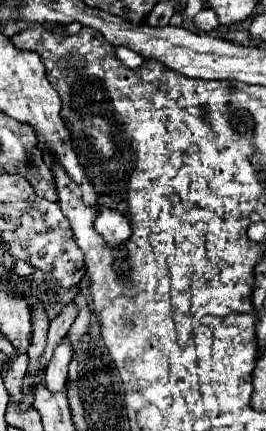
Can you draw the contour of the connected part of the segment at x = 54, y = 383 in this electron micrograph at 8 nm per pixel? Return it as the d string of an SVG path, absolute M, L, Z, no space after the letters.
M67 338L61 340L61 344L55 348L55 354L51 358L51 362L47 364L45 370L45 380L47 380L47 388L51 388L51 392L59 392L65 390L65 380L67 380L67 364L73 356L71 344L67 342Z

